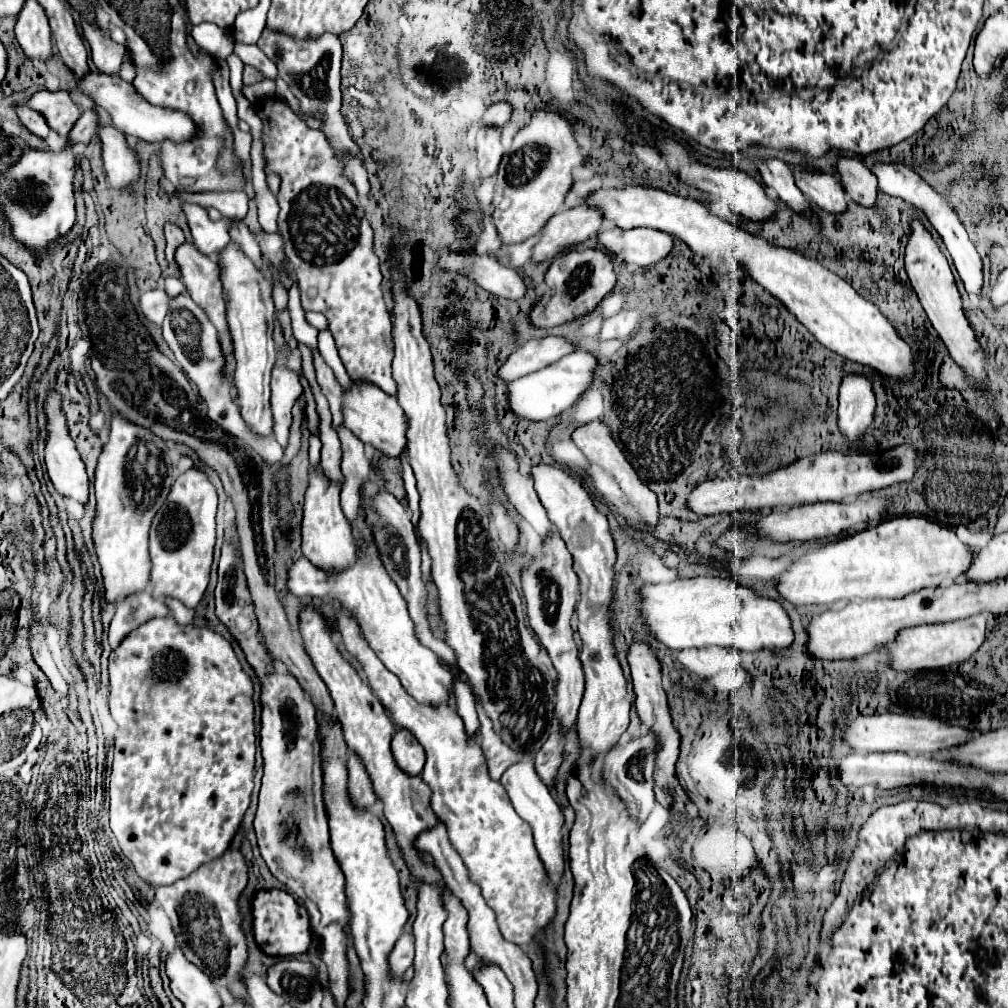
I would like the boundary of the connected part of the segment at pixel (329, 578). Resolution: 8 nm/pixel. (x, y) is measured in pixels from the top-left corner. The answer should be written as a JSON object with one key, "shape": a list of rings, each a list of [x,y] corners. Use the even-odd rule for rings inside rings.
{"shape":[[[363,511],[353,525],[353,535],[359,553],[359,561],[353,567],[333,575],[315,567],[309,559],[297,559],[287,571],[287,591],[295,597],[329,597],[333,603],[341,603],[345,609],[357,615],[367,643],[383,661],[383,665],[399,677],[409,695],[413,695],[421,703],[447,703],[447,693],[451,689],[453,677],[439,665],[439,657],[431,649],[423,647],[419,639],[415,639],[407,603],[377,557],[371,527],[365,523]],[[359,533],[367,537],[367,551],[363,551],[359,543]]]}

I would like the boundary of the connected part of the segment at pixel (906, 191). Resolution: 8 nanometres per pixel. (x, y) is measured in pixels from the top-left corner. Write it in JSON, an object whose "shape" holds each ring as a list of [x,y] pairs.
{"shape":[[[873,163],[871,165],[871,173],[877,177],[879,181],[879,189],[891,197],[901,197],[903,201],[923,209],[929,217],[929,221],[933,223],[933,227],[939,231],[939,235],[943,237],[943,243],[947,245],[947,251],[949,255],[953,257],[953,263],[955,263],[955,269],[965,285],[965,291],[971,293],[971,295],[981,295],[981,289],[983,289],[983,263],[981,263],[981,257],[973,245],[973,241],[969,239],[965,227],[961,225],[959,217],[955,215],[955,211],[945,203],[945,199],[933,189],[929,187],[913,169],[905,167],[903,163]]]}

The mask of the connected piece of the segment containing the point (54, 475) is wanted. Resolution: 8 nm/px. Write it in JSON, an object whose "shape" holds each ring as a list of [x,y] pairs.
{"shape":[[[49,389],[47,391],[47,399],[45,399],[45,415],[47,415],[47,445],[45,445],[45,463],[47,463],[47,473],[49,479],[53,481],[55,489],[63,495],[63,497],[73,497],[79,503],[85,505],[87,501],[87,473],[85,473],[85,463],[79,457],[79,451],[75,447],[75,441],[69,435],[67,429],[67,417],[63,413],[63,405],[61,405],[61,393],[57,389]]]}

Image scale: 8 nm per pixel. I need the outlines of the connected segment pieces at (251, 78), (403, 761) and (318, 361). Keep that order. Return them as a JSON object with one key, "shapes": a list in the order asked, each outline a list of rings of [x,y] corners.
{"shapes":[[[[245,65],[245,69],[243,69],[243,83],[245,85],[253,85],[253,83],[259,83],[259,81],[265,81],[265,79],[267,77],[259,69],[255,69],[251,65]]],[[[399,729],[393,735],[391,749],[393,749],[395,763],[401,771],[407,771],[407,775],[419,775],[423,771],[425,751],[421,743],[413,737],[413,733],[409,733],[407,729]]],[[[313,351],[313,359],[315,359],[315,369],[317,369],[317,381],[323,389],[323,395],[327,397],[329,405],[331,405],[331,415],[333,415],[333,429],[337,431],[339,427],[343,427],[343,411],[341,411],[341,405],[343,405],[343,387],[339,385],[333,369],[323,361],[323,357]]]]}

